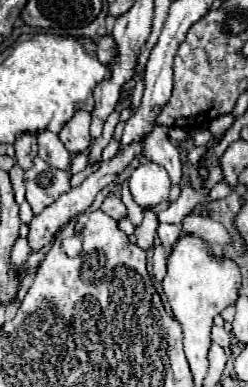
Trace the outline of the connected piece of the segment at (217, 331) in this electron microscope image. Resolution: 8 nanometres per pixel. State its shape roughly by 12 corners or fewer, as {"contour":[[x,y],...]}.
{"contour":[[212,326],[212,342],[224,350],[232,346],[232,336],[222,326]]}

